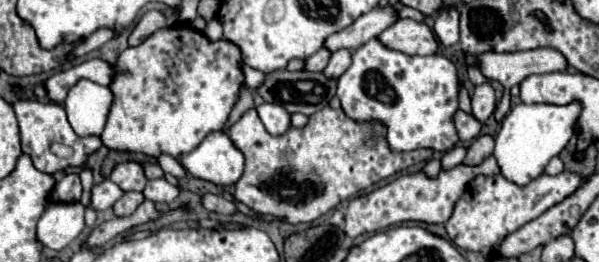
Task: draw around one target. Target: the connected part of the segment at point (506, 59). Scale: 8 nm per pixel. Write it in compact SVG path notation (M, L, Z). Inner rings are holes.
M546 47L532 49L532 51L518 51L518 53L480 55L480 71L488 79L500 81L506 89L518 85L528 75L564 71L564 69L568 69L564 57L558 51Z

